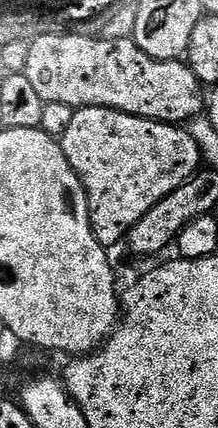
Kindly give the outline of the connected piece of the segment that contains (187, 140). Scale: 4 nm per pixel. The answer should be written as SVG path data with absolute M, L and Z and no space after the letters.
M104 106L76 109L61 145L75 175L83 181L89 220L97 240L114 248L153 204L161 204L169 192L181 188L201 169L197 140L190 129L170 122L154 122Z

